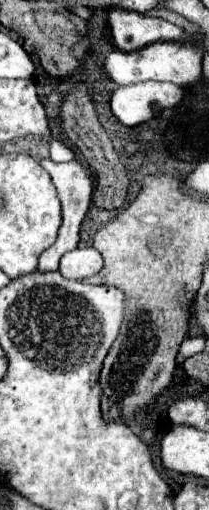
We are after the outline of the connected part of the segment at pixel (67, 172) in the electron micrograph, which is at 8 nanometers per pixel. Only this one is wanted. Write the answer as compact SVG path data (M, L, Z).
M41 159L39 163L41 163L43 169L47 169L47 173L51 175L51 179L53 179L53 183L55 183L55 187L57 187L57 195L59 195L61 205L63 205L63 225L61 225L61 229L59 229L57 241L55 241L49 249L45 249L45 251L41 253L37 269L39 269L39 271L57 271L59 259L61 259L67 251L75 249L77 243L79 243L79 227L81 227L81 221L83 221L83 217L85 217L85 213L87 213L87 209L89 209L93 185L91 185L91 179L89 179L85 167L83 167L79 161L57 163L57 161L53 161L53 159Z

